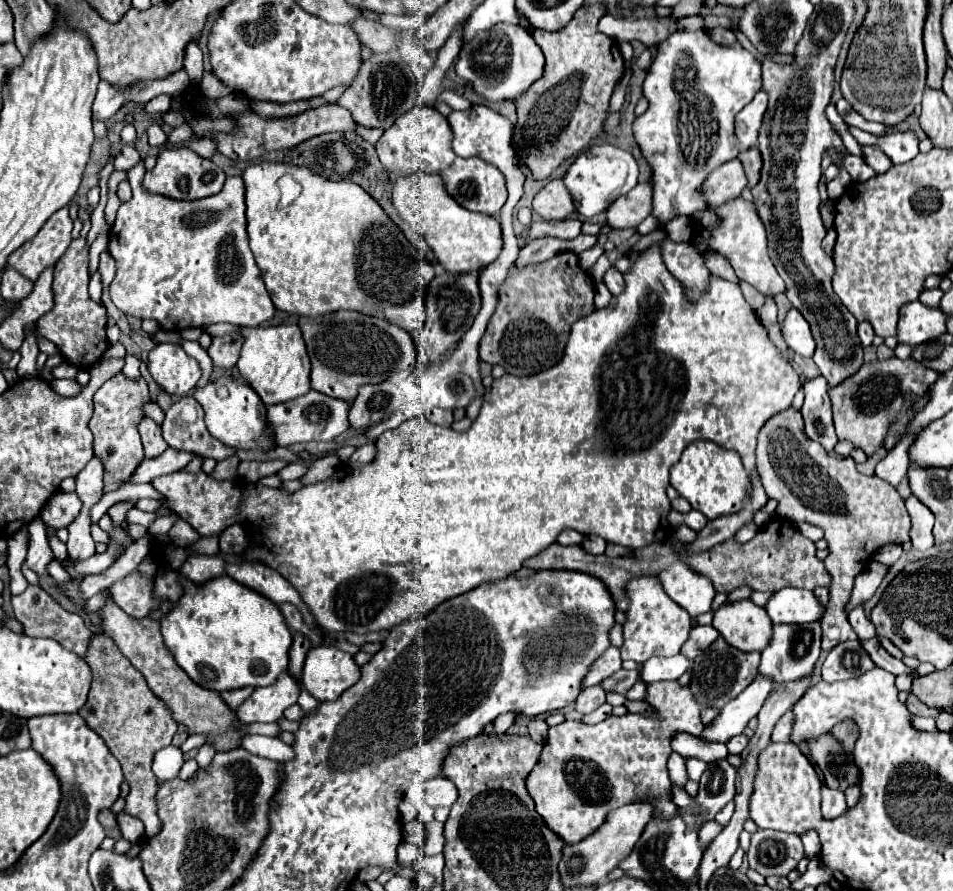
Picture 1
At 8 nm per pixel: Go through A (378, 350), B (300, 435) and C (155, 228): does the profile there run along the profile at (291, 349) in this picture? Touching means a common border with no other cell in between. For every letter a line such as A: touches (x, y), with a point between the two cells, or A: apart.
A: touches (308, 355)
B: touches (289, 400)
C: touches (233, 324)

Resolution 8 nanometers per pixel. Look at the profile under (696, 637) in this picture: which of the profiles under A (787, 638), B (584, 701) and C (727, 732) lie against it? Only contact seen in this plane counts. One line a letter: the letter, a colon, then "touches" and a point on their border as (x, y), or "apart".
A: apart
B: apart
C: apart

